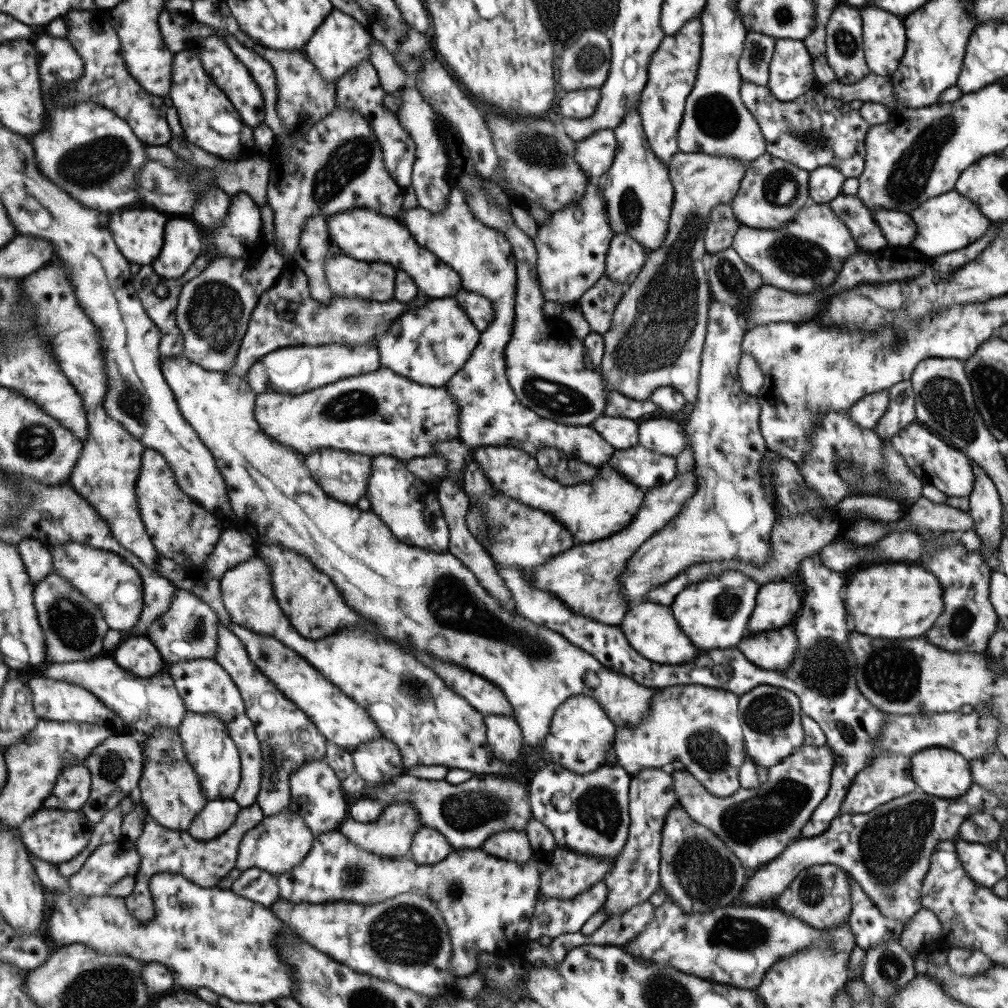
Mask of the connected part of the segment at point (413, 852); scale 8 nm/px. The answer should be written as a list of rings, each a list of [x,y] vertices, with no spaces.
[[[420,827],[412,838],[409,858],[419,865],[430,865],[443,860],[453,848],[433,828]]]

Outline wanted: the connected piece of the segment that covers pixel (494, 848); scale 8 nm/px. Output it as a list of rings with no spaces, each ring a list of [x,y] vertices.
[[[507,829],[499,831],[482,842],[480,849],[503,860],[524,864],[531,860],[533,849],[524,832]]]

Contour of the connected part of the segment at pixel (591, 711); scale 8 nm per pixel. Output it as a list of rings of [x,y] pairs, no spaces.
[[[576,695],[561,703],[552,715],[547,735],[539,744],[543,749],[543,761],[535,767],[528,767],[528,776],[547,763],[557,764],[575,774],[585,774],[603,765],[605,753],[614,742],[615,727],[603,713],[599,703],[591,697]]]

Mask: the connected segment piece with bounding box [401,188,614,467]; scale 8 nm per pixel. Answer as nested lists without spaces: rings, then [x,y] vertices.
[[[452,188],[445,209],[441,212],[431,212],[419,206],[401,212],[405,228],[409,234],[415,238],[419,247],[431,252],[443,264],[453,270],[460,279],[460,286],[463,291],[480,294],[487,298],[492,304],[493,320],[487,328],[480,333],[479,341],[471,356],[463,363],[463,366],[444,384],[445,390],[449,393],[451,400],[458,408],[458,440],[473,447],[498,446],[513,447],[521,450],[532,457],[538,448],[548,446],[556,448],[566,456],[572,456],[585,464],[593,467],[602,465],[608,460],[614,448],[607,444],[589,425],[588,426],[569,426],[559,424],[551,420],[545,420],[537,416],[532,410],[521,406],[515,398],[507,379],[505,378],[505,363],[503,352],[511,336],[511,325],[514,313],[514,294],[516,291],[516,269],[515,259],[512,254],[511,244],[507,242],[505,236],[493,228],[484,226],[478,219],[474,218],[471,210],[467,208],[464,194],[458,188]]]

